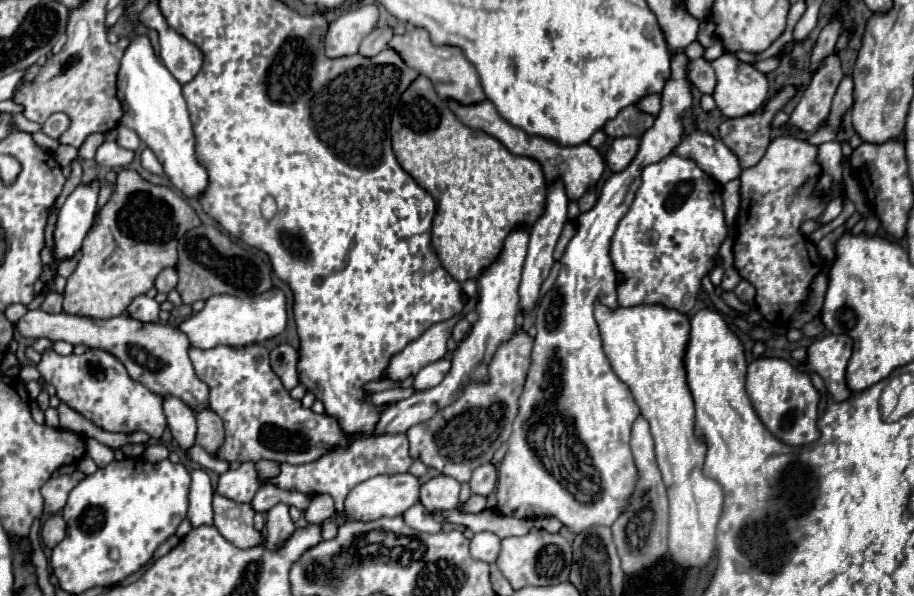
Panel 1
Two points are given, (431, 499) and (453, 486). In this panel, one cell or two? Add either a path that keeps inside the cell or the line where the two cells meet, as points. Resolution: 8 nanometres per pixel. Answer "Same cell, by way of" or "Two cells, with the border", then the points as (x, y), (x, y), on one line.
Same cell, by way of (445, 498)

